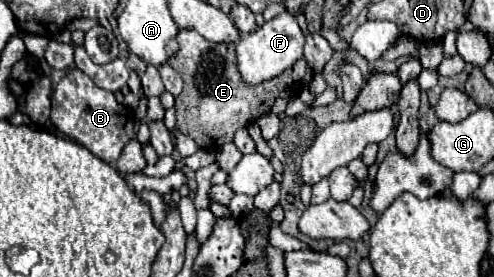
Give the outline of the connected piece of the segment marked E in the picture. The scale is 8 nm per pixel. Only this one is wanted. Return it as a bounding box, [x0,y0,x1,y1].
[169,29,311,151]

